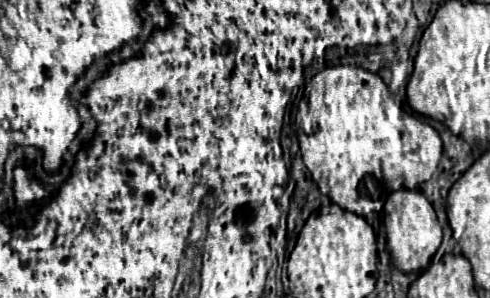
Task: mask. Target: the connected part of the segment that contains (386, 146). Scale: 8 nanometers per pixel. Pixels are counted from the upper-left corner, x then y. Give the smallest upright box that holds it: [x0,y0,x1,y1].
[295,65,442,217]

